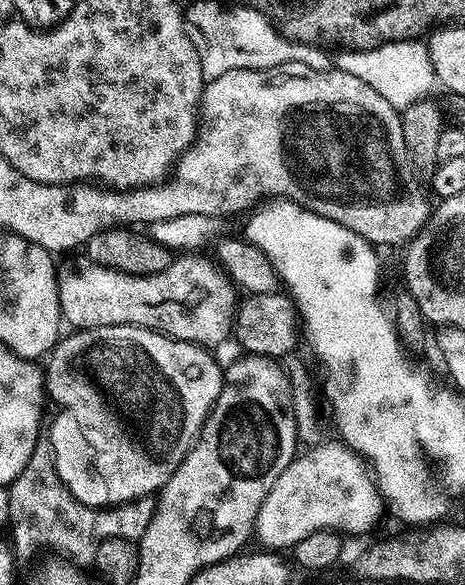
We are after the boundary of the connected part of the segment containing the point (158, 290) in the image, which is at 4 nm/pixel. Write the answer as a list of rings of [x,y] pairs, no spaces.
[[[183,253],[178,257],[172,258],[169,269],[165,269],[161,273],[153,273],[152,275],[126,275],[120,271],[114,271],[108,267],[99,267],[90,261],[84,262],[84,267],[79,263],[67,263],[58,268],[59,276],[59,313],[64,324],[68,323],[71,329],[86,329],[89,327],[112,327],[113,325],[125,325],[130,323],[132,327],[148,327],[151,331],[160,331],[163,335],[169,335],[173,339],[180,339],[186,343],[197,343],[200,347],[215,349],[218,343],[223,343],[233,331],[233,320],[235,317],[235,309],[237,306],[237,287],[235,283],[228,278],[226,274],[212,260],[202,259],[199,253]]]

